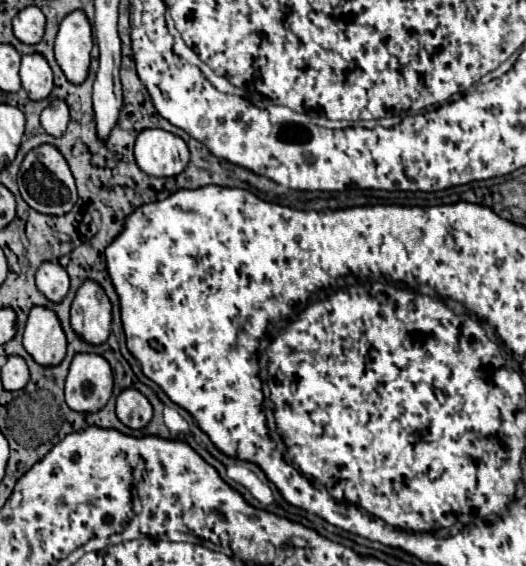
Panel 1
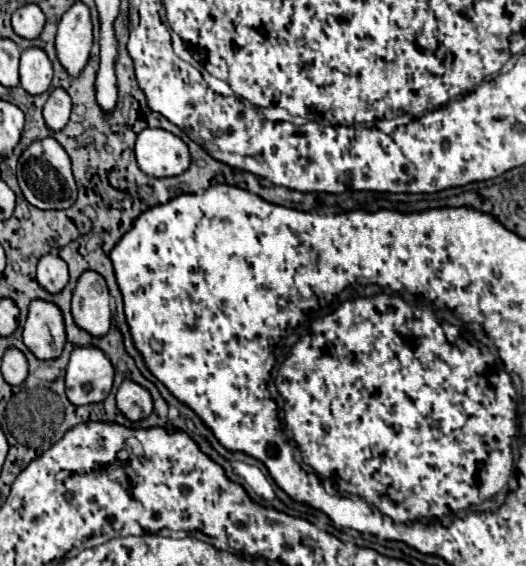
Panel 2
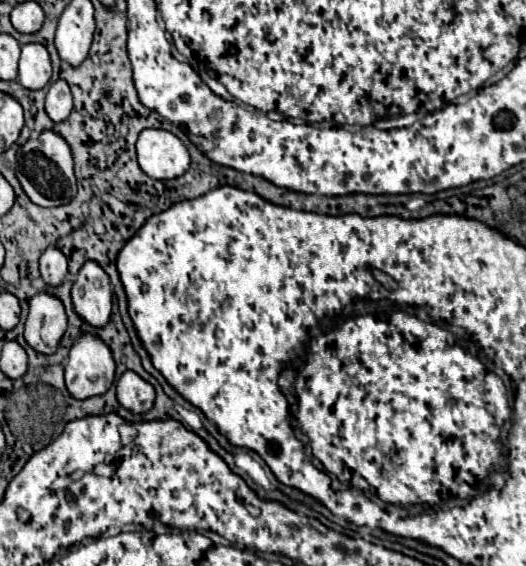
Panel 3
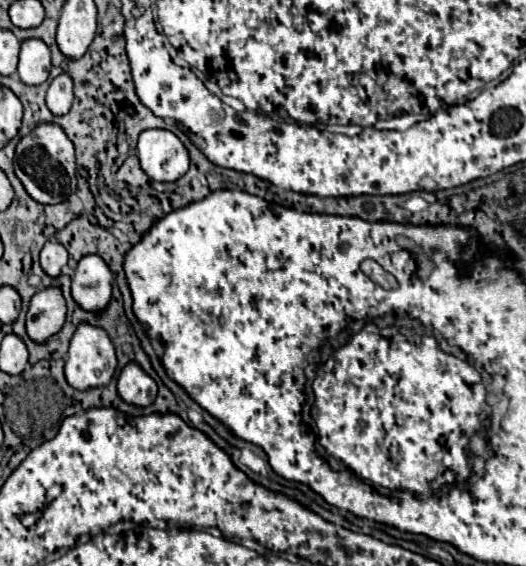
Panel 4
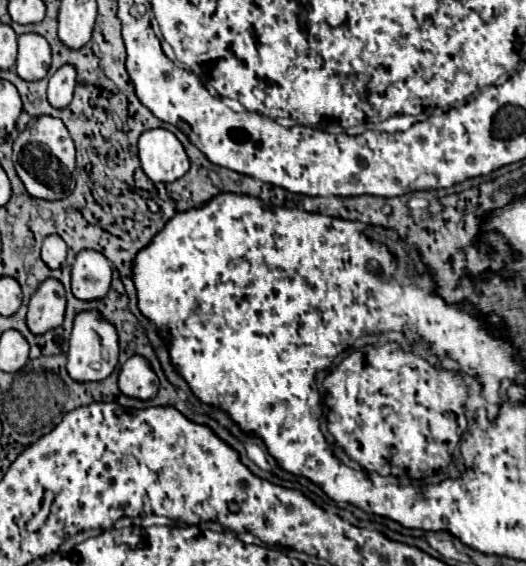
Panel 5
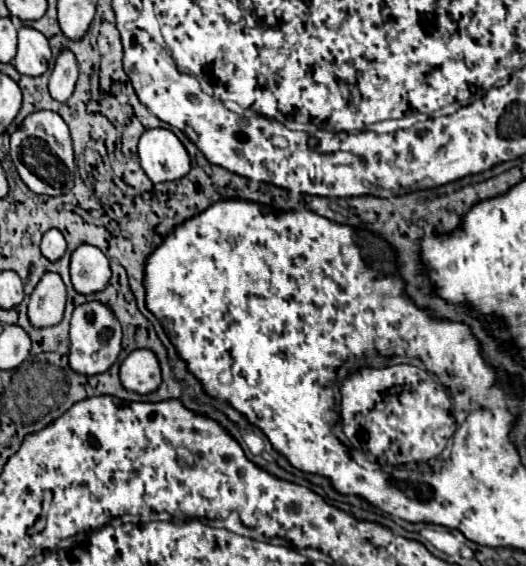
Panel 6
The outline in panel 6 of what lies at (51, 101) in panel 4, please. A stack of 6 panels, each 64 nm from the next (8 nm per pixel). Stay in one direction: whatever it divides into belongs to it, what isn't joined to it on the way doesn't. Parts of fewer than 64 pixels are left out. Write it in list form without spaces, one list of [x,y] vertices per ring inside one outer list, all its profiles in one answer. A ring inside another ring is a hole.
[[[62,52],[56,60],[56,68],[54,68],[54,72],[50,76],[50,82],[48,82],[50,96],[56,102],[62,102],[62,104],[68,102],[68,98],[74,92],[76,80],[78,80],[76,58],[72,56],[72,52]]]

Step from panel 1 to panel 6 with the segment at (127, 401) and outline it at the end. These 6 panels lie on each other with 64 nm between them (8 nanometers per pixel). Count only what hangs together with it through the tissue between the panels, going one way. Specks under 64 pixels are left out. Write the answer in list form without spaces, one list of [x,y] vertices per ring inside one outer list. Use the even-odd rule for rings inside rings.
[[[136,350],[120,366],[120,382],[136,394],[150,394],[160,386],[160,366],[154,352]]]

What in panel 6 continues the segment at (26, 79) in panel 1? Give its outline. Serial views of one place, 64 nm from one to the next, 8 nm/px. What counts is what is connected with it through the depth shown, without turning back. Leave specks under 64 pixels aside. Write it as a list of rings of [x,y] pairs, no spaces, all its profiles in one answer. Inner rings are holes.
[[[22,26],[18,30],[18,54],[14,58],[14,68],[22,76],[42,76],[48,70],[50,46],[44,34],[34,28]]]

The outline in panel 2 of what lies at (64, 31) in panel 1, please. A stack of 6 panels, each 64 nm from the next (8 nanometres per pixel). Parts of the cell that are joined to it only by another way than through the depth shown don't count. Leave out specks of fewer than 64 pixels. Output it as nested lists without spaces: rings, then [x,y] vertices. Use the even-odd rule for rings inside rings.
[[[74,4],[60,20],[56,34],[56,54],[70,76],[78,76],[90,56],[92,22],[86,4]]]

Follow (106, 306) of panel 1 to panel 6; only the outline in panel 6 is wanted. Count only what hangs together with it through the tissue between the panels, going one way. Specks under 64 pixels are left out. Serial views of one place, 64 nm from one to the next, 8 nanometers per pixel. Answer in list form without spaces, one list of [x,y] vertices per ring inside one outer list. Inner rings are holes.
[[[82,244],[72,254],[70,276],[78,294],[96,294],[108,286],[110,262],[98,248]]]

